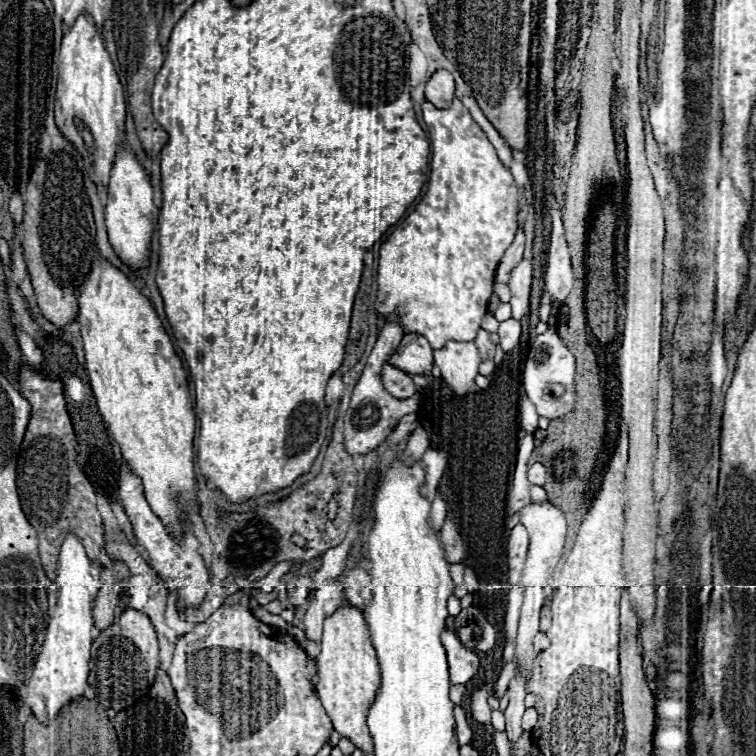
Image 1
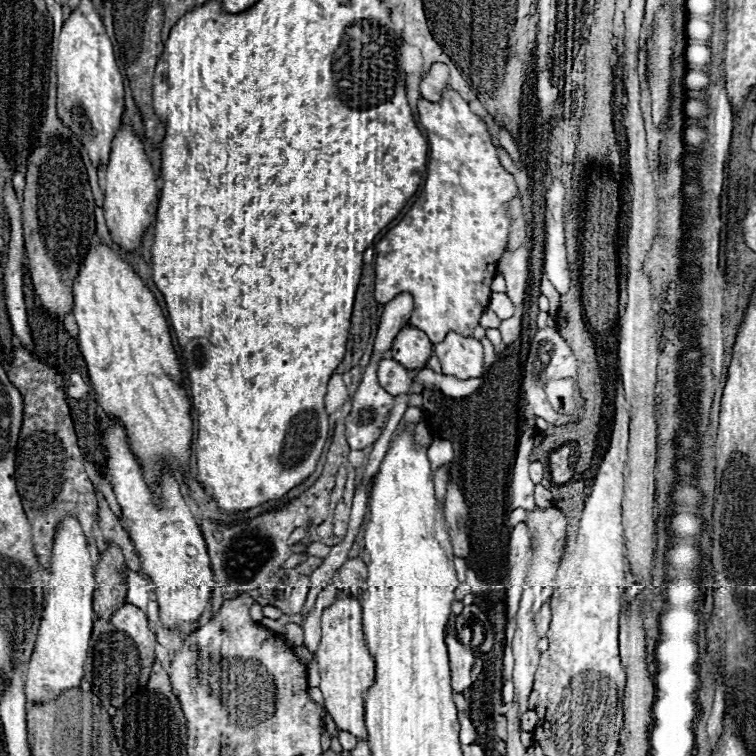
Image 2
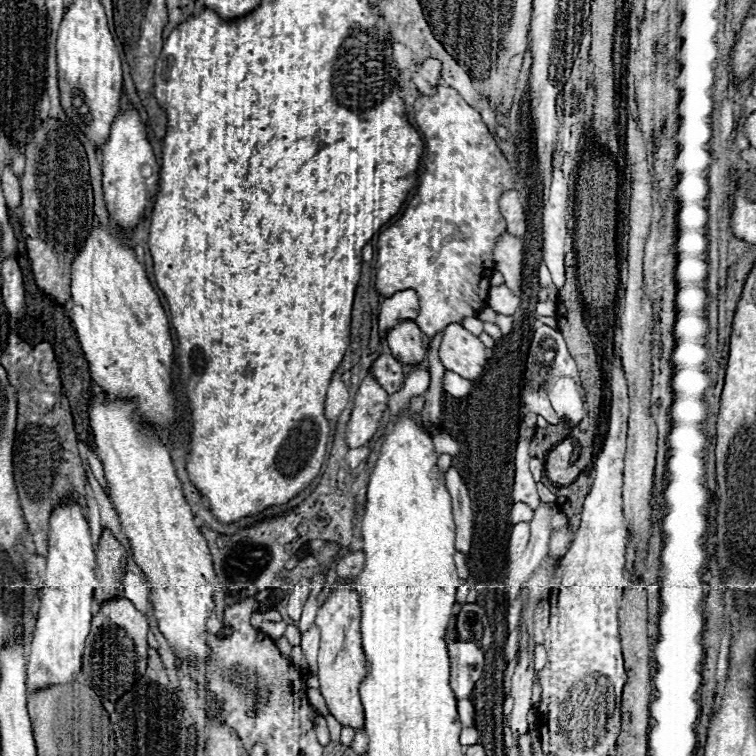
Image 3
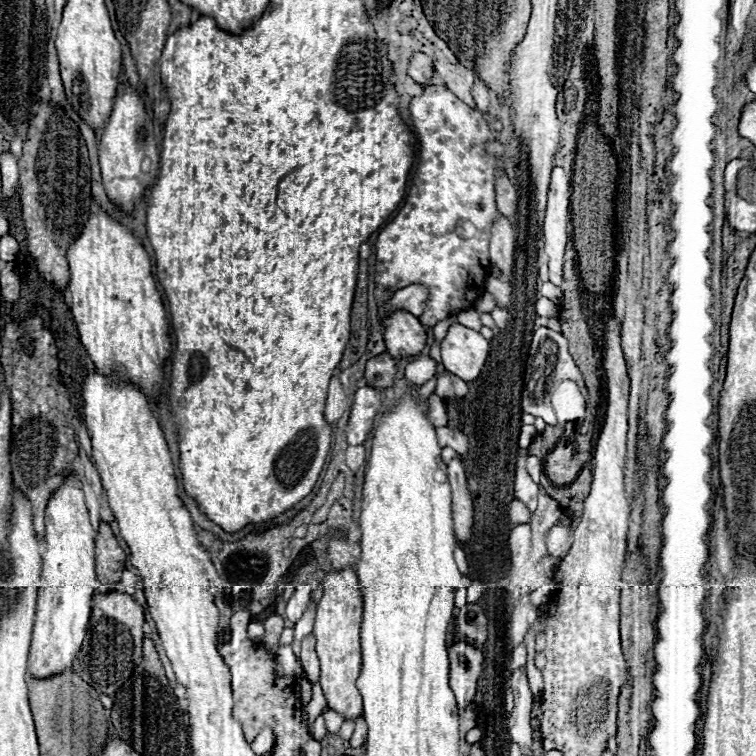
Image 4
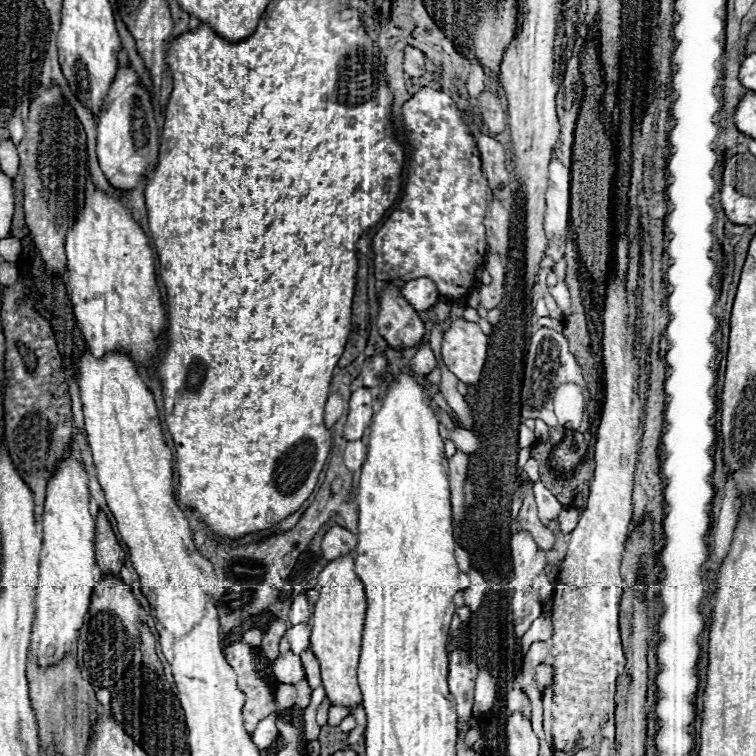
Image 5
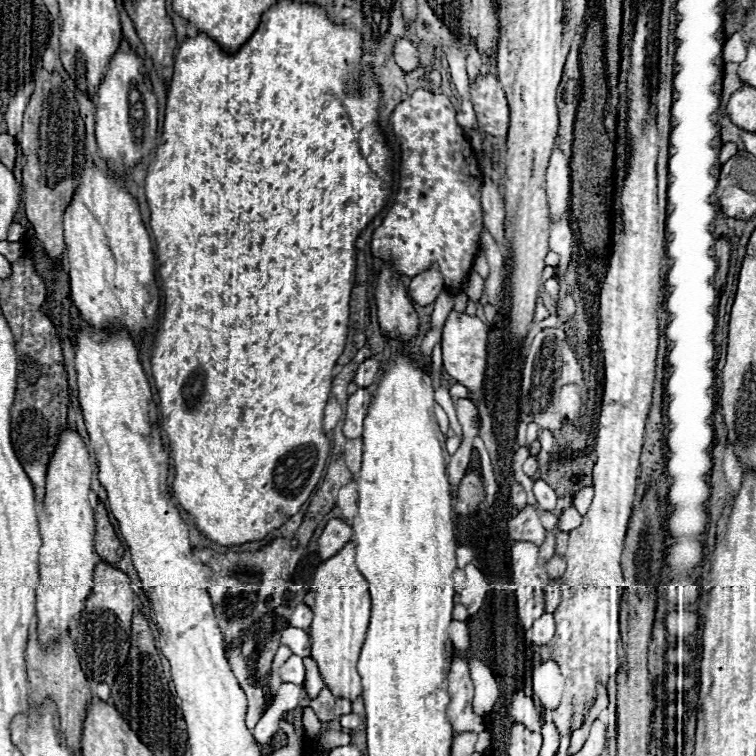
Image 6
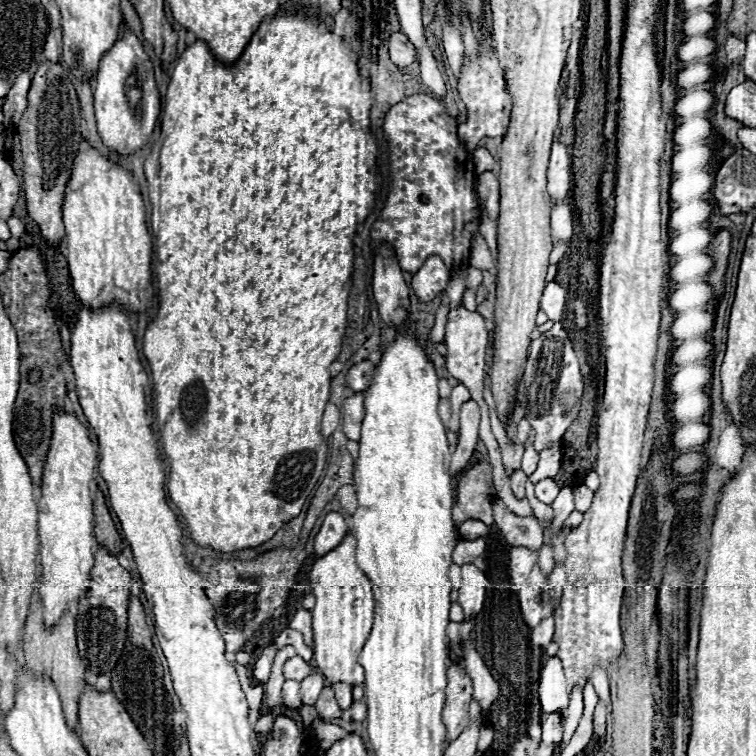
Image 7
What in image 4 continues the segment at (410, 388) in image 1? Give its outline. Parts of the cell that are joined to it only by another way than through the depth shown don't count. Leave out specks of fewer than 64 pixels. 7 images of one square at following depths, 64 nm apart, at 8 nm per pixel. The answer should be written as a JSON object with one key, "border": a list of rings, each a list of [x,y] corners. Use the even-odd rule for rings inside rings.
{"border":[[[388,352],[372,358],[366,362],[366,384],[372,388],[390,388],[396,376],[396,362],[390,358]]]}

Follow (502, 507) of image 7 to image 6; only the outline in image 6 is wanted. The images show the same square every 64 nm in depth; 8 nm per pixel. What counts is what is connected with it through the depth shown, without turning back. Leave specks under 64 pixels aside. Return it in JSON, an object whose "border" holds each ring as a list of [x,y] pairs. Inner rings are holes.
{"border":[[[526,506],[520,514],[508,518],[508,536],[512,542],[532,542],[536,546],[544,543],[546,530],[538,520],[538,514],[532,506]]]}

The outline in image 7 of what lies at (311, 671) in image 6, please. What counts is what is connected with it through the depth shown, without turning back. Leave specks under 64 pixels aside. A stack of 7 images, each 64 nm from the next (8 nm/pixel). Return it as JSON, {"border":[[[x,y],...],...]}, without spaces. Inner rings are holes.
{"border":[[[312,674],[312,676],[304,678],[304,680],[302,680],[302,686],[300,686],[302,704],[304,704],[304,706],[314,706],[316,700],[318,700],[318,696],[320,696],[320,692],[322,692],[322,688],[324,688],[324,684],[322,684],[320,676]]]}

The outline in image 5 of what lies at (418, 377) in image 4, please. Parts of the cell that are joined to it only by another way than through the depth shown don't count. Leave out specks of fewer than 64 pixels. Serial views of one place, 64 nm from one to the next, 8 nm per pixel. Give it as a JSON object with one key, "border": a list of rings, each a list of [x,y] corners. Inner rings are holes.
{"border":[[[424,342],[424,344],[418,348],[416,356],[412,358],[412,362],[410,362],[410,370],[412,370],[416,376],[424,378],[424,376],[430,374],[434,368],[436,368],[434,352],[432,352],[432,348],[430,348],[430,342]]]}

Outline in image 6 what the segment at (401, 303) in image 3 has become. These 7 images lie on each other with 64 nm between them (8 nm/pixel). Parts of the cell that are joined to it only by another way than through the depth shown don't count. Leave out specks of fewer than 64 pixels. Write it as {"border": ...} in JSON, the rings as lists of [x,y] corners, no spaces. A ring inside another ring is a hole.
{"border":[[[432,264],[428,270],[424,270],[412,278],[408,294],[416,304],[426,306],[426,304],[432,304],[442,290],[444,290],[444,280],[442,280],[440,268],[438,268],[438,264]]]}

